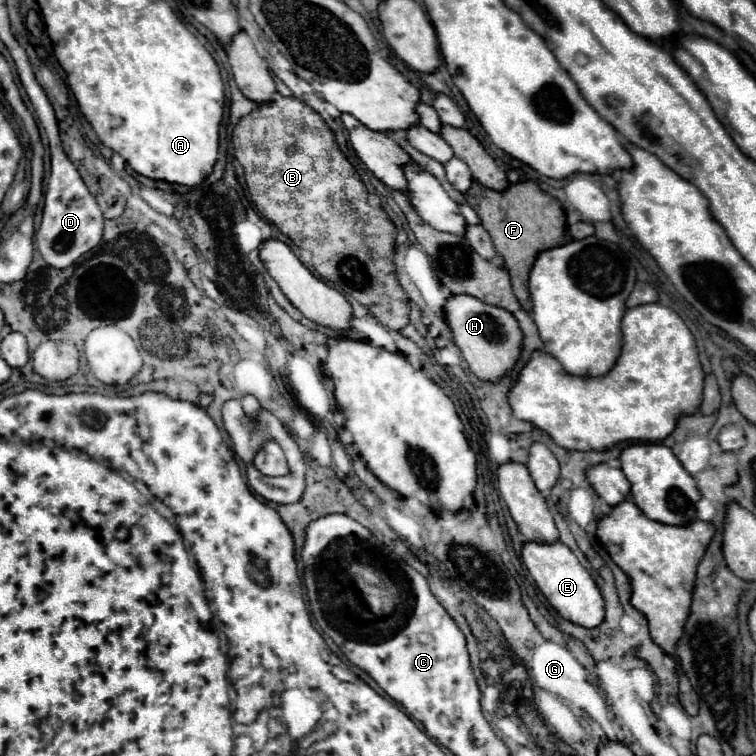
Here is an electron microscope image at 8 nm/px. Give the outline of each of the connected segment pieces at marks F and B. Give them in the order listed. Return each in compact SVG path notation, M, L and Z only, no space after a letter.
M474 182L472 188L466 192L468 204L478 212L478 218L482 220L482 226L492 236L496 252L506 260L506 270L510 272L512 288L516 298L520 300L522 308L530 314L532 312L532 300L528 292L528 274L534 266L534 260L540 252L562 246L568 240L566 230L566 214L562 204L540 190L534 182L520 182L510 184L508 190L496 192L490 188L484 188L482 184Z
M278 96L278 100L274 100L272 104L258 106L252 114L244 116L234 128L232 142L234 156L244 166L248 190L258 212L294 244L298 244L298 248L304 248L312 254L312 266L320 278L330 282L344 296L350 296L364 304L386 328L402 330L408 324L410 304L394 272L396 226L382 208L374 208L368 204L366 186L362 184L354 166L340 152L334 134L322 120L322 116L298 98Z

